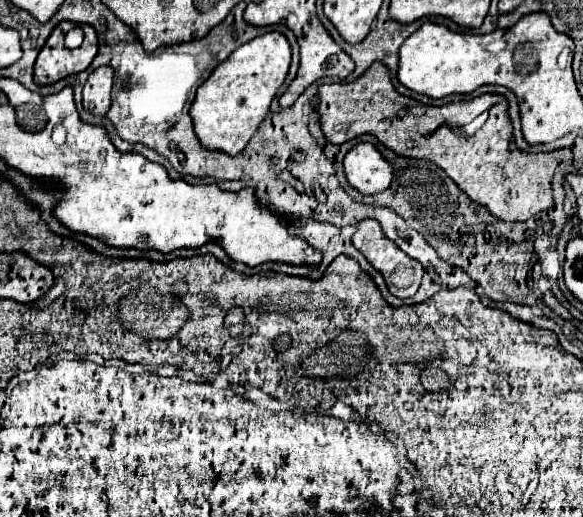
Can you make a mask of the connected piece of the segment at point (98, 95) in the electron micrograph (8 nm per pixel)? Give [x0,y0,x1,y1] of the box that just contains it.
[84,66,112,116]

